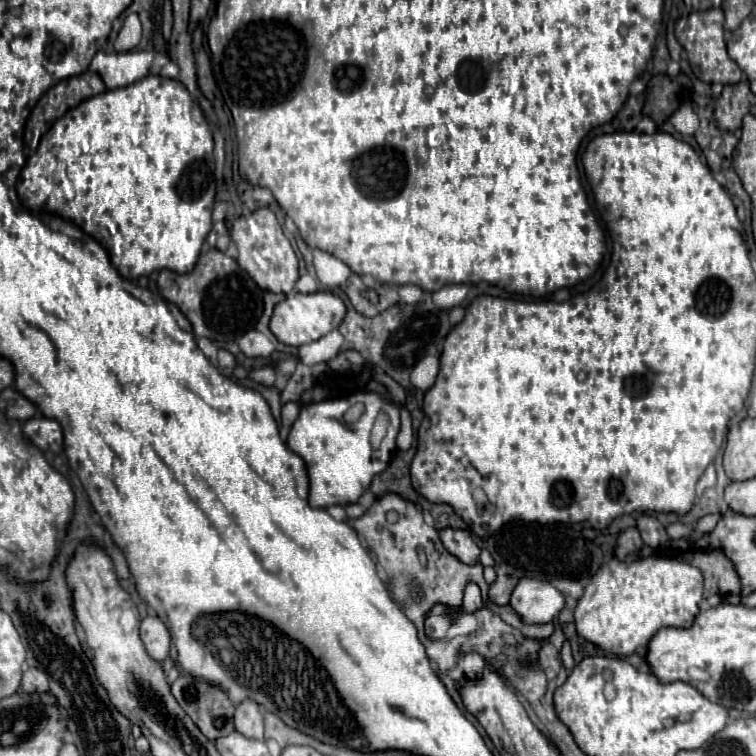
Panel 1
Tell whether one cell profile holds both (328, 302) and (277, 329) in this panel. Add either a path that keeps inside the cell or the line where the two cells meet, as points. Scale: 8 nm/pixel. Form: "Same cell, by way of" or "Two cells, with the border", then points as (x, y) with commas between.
Same cell, by way of (326, 302), (312, 307)

